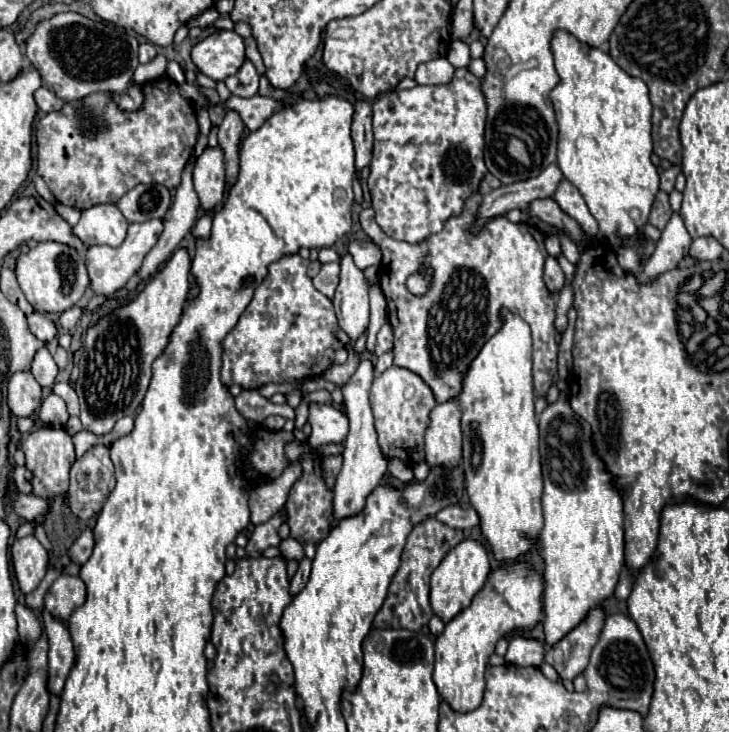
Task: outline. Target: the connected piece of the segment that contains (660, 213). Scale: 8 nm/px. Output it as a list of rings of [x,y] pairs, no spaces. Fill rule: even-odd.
[[[659,191],[655,195],[655,201],[653,201],[653,207],[651,207],[651,215],[649,215],[649,223],[655,225],[655,227],[665,227],[669,217],[671,217],[671,205],[669,205],[669,195]]]

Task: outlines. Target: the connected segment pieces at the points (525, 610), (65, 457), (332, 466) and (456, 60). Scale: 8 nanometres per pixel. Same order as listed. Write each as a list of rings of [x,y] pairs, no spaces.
[[[521,559],[521,561],[513,561],[513,563],[503,563],[497,569],[489,571],[483,589],[473,597],[471,605],[467,609],[463,609],[457,617],[453,617],[445,625],[445,631],[435,641],[433,681],[439,689],[439,695],[443,699],[449,699],[449,703],[453,703],[455,711],[473,711],[473,707],[481,705],[481,695],[485,691],[483,673],[485,673],[485,667],[487,667],[487,659],[495,649],[495,643],[501,637],[507,637],[511,633],[515,635],[515,633],[521,633],[521,631],[529,631],[543,619],[543,605],[541,605],[543,589],[545,589],[543,577],[541,577],[541,573],[535,571],[535,567],[529,561]]]
[[[39,427],[29,433],[29,437],[21,443],[25,451],[27,469],[33,471],[33,495],[43,499],[53,499],[63,495],[69,487],[69,469],[75,461],[75,449],[71,435],[63,427]]]
[[[329,455],[323,459],[323,475],[325,475],[325,483],[329,483],[329,487],[335,485],[335,477],[337,477],[339,469],[341,469],[341,455]]]
[[[455,39],[447,51],[447,61],[453,67],[467,67],[471,63],[471,55],[469,55],[469,45],[461,39]]]

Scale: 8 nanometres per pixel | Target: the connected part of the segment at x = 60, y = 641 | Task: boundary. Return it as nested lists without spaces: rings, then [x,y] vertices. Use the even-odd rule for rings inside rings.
[[[49,611],[42,612],[44,631],[49,637],[49,665],[47,665],[47,689],[51,695],[59,695],[61,687],[73,667],[75,651],[67,627],[53,619]]]

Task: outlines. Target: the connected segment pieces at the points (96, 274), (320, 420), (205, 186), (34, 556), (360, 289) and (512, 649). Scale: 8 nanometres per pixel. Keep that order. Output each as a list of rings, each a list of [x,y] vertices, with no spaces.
[[[151,219],[145,223],[131,223],[125,241],[119,247],[89,247],[85,251],[85,265],[87,265],[93,293],[111,297],[115,291],[125,287],[125,283],[135,275],[135,271],[141,269],[145,255],[153,249],[161,231],[163,231],[163,223],[159,219]]]
[[[309,405],[309,423],[313,427],[313,435],[309,437],[311,447],[321,447],[329,443],[343,443],[349,433],[349,419],[345,413],[335,409],[333,405]]]
[[[205,147],[195,161],[193,171],[195,191],[203,211],[211,211],[223,201],[225,195],[225,161],[221,147]]]
[[[35,535],[15,539],[11,545],[11,561],[21,593],[31,593],[41,583],[47,571],[45,547],[35,539]]]
[[[345,253],[341,257],[341,273],[339,285],[333,295],[335,313],[339,319],[339,327],[353,339],[367,329],[369,325],[369,295],[367,295],[367,279],[363,271],[355,265],[353,257]]]
[[[515,635],[509,641],[505,661],[513,665],[521,665],[521,667],[529,667],[529,665],[539,667],[543,663],[543,645],[535,639],[525,639]]]

